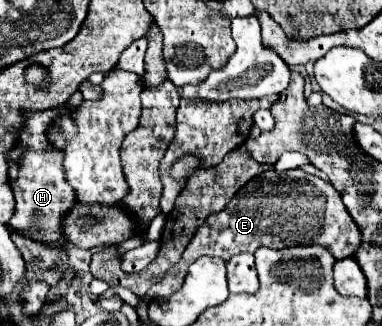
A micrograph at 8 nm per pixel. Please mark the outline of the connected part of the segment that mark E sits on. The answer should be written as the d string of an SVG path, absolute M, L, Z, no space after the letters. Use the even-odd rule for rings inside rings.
M300 169L292 171L292 179L284 189L286 193L268 197L268 175L264 179L264 173L252 179L248 185L244 185L224 213L210 215L208 221L200 225L200 229L196 231L196 237L192 237L186 251L182 253L180 265L172 267L162 277L162 281L150 287L148 295L176 293L184 283L188 265L202 255L214 255L228 261L228 257L232 255L254 253L258 247L280 249L280 247L294 247L294 245L322 245L336 259L352 257L356 245L360 243L360 233L352 217L348 217L348 211L344 209L344 203L340 201L340 195L336 193L336 189L332 189L328 181L302 173Z

